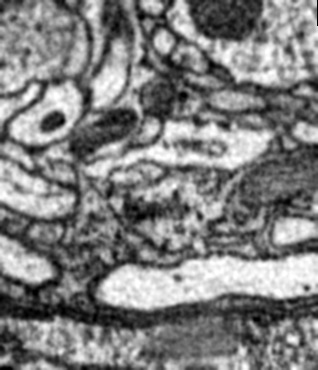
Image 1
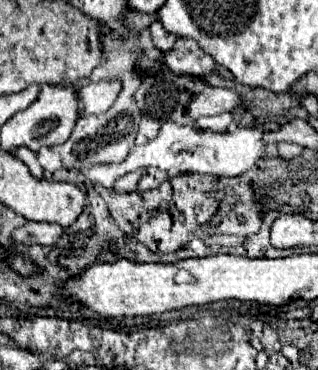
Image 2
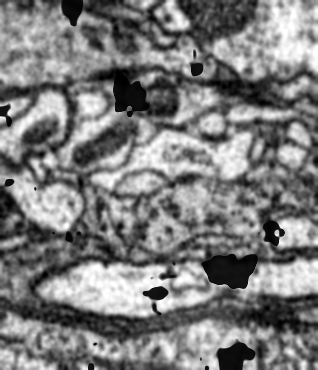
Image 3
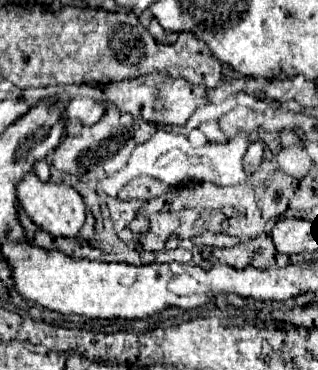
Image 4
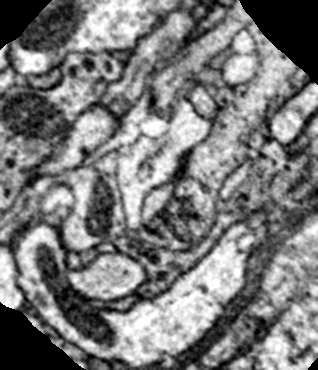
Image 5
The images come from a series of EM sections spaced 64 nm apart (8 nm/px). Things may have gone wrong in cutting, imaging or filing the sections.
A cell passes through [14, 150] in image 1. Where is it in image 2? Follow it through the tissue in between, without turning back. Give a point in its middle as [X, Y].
[29, 159]

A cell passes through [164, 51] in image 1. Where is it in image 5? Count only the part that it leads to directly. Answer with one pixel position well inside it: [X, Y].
[53, 78]

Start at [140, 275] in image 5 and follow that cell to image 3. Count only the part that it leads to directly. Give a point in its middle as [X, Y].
[56, 205]

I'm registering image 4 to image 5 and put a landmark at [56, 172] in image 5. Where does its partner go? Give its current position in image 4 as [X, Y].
[100, 100]

